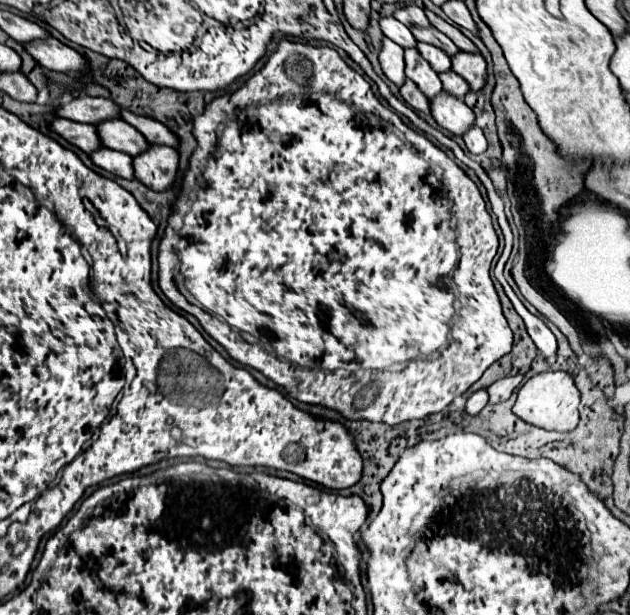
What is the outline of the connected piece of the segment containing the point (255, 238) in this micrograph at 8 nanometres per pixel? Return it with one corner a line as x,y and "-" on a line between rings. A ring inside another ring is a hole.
282,41
282,43
280,43
280,45
278,45
278,49
276,49
276,51
274,51
274,53
272,53
272,57
270,57
270,59
268,59
268,61
266,61
266,65
264,65
264,67
262,67
262,69
260,69
260,71
258,71
258,73
254,73
254,75
252,75
252,77
250,77
250,79
248,79
248,81
246,81
246,85
244,85
244,87
242,87
242,89
238,89
238,91
236,91
236,93
230,93
230,95
224,95
224,97
218,97
218,99
214,99
214,101
212,101
212,103
210,103
210,105
206,105
206,111
204,111
204,115
200,115
200,117
198,117
198,119
196,119
196,121
194,121
194,135
196,135
196,139
198,139
198,151
194,151
194,155
192,155
192,159
190,159
190,164
189,164
189,168
188,168
188,170
187,170
187,172
186,172
186,173
185,173
185,175
184,175
184,193
182,193
182,195
180,195
180,197
178,197
178,203
176,203
176,209
174,209
174,215
172,215
172,217
170,217
170,221
168,221
168,229
166,229
166,233
164,233
164,239
162,239
162,243
160,243
160,255
158,255
158,263
160,263
160,289
162,289
162,291
164,291
164,293
166,293
166,297
168,297
168,299
170,299
170,301
172,301
172,303
174,303
174,305
178,305
178,307
180,307
180,309
182,309
182,311
188,311
188,313
194,313
194,315
196,315
196,317
202,317
202,313
204,313
204,319
202,319
202,321
200,321
200,325
202,325
202,327
204,327
204,331
206,331
206,333
208,333
208,335
210,335
210,337
214,337
214,339
216,339
216,341
218,341
218,343
220,343
220,345
224,345
224,347
226,347
226,351
228,351
228,353
230,353
230,357
232,357
232,359
236,359
236,361
240,361
240,363
242,363
242,365
250,365
250,367
254,367
254,369
258,369
258,371
262,371
262,373
264,373
264,375
266,375
266,377
268,377
268,379
272,379
272,381
274,381
274,383
276,383
276,385
280,385
280,387
284,387
284,389
286,389
286,391
288,391
288,393
290,393
290,395
292,395
292,397
294,397
294,399
298,399
298,401
302,401
302,403
310,403
310,405
314,405
314,403
320,403
320,405
326,405
326,407
330,407
330,409
336,409
336,411
340,411
340,413
342,413
342,415
344,415
344,417
346,417
346,419
368,419
368,421
384,421
384,423
388,423
388,425
398,425
398,423
402,423
402,421
410,421
410,419
422,419
422,417
426,417
426,415
430,415
430,413
438,413
438,411
442,411
442,409
444,409
444,407
446,407
446,405
448,405
448,403
452,403
452,399
454,399
454,397
458,397
458,395
462,395
462,393
466,393
466,391
468,391
468,389
470,389
470,387
472,387
472,385
474,385
474,383
476,383
476,381
478,381
478,379
480,379
480,377
482,377
482,373
484,373
484,371
486,371
486,369
488,369
488,367
490,367
490,365
492,365
492,363
494,363
494,361
498,361
498,359
500,359
500,357
502,357
502,355
506,355
506,353
508,353
508,351
510,351
510,347
512,347
512,331
510,331
510,327
508,327
508,323
506,323
506,317
504,317
504,315
502,315
502,307
500,307
500,299
498,299
498,295
496,295
496,289
494,289
494,285
492,285
492,279
490,279
490,263
492,263
492,259
494,259
494,255
496,255
496,251
498,251
498,235
496,235
496,231
494,231
494,225
492,225
492,217
490,217
490,213
488,213
488,211
486,211
486,203
484,203
484,199
482,199
482,195
480,195
480,191
478,191
478,187
476,187
476,183
474,183
474,181
472,181
472,179
470,179
470,177
468,177
468,175
466,175
466,173
464,173
464,171
462,171
462,169
460,169
460,167
458,167
458,165
456,165
456,163
454,163
454,161
452,161
452,159
450,159
450,157
448,157
448,155
446,155
446,153
444,153
444,151
440,151
440,149
438,149
438,147
434,147
434,145
432,145
432,143
430,143
430,141
428,141
428,139
426,139
426,137
424,137
424,135
420,135
420,133
414,133
414,131
412,131
412,129
408,129
408,127
406,127
406,125
404,125
404,123
402,123
402,119
400,119
400,117
398,117
398,115
396,115
396,113
394,113
394,111
390,111
390,109
386,109
386,107
384,107
384,105
382,105
382,103
380,103
380,101
378,101
378,99
376,99
376,95
374,95
374,93
372,93
372,89
370,89
370,85
368,85
368,81
366,81
366,79
364,79
364,77
362,77
362,75
360,75
360,73
356,73
356,71
354,71
354,69
352,69
352,67
348,67
348,65
346,65
346,63
344,63
344,59
342,59
342,57
340,57
340,55
338,55
338,53
336,53
336,49
334,49
334,47
314,47
314,45
304,45
304,43
290,43
290,41
-
201,175
202,175
202,179
200,179
200,181
198,181
198,193
196,193
196,201
194,201
194,205
192,205
192,201
190,201
190,197
188,197
188,189
190,189
190,184
192,184
192,186
195,186
195,183
197,183
197,179
198,179
198,178
199,178
199,177
200,177
200,176
201,176
-
178,257
180,257
180,273
182,273
182,275
184,275
184,279
185,279
185,285
186,285
186,287
187,287
187,289
190,289
190,293
191,293
191,294
192,294
192,295
193,295
193,296
194,296
194,297
196,297
196,299
197,299
197,300
198,300
198,301
199,301
199,303
202,303
202,307
204,307
204,309
206,309
206,311
204,311
204,309
200,309
200,307
194,307
194,305
192,305
192,303
188,303
188,301
186,301
186,299
184,299
184,295
182,295
182,293
180,293
180,291
178,291
178,287
176,287
176,283
174,283
174,271
176,271
176,265
178,265
-
216,315
220,315
220,317
222,317
222,319
224,319
224,321
226,321
226,323
228,323
228,325
226,325
226,323
224,323
224,321
218,321
218,319
216,319
-
232,327
234,327
234,329
238,329
238,331
242,331
242,333
258,333
258,331
260,331
260,333
264,333
264,335
266,335
266,339
268,339
268,345
272,345
272,351
274,351
274,353
276,353
276,355
278,355
278,357
284,357
284,359
286,359
286,361
284,361
284,359
278,359
278,357
276,357
276,355
274,355
274,353
272,353
272,351
266,351
266,347
262,347
262,345
264,345
264,343
248,343
248,341
244,341
244,339
242,339
242,335
236,335
236,333
238,333
238,331
234,331
234,329
232,329
-
396,365
404,365
404,367
406,367
406,369
402,369
402,371
400,371
400,373
392,373
392,369
394,369
394,367
396,367
-
302,367
320,367
320,369
326,369
326,371
310,371
310,369
302,369

